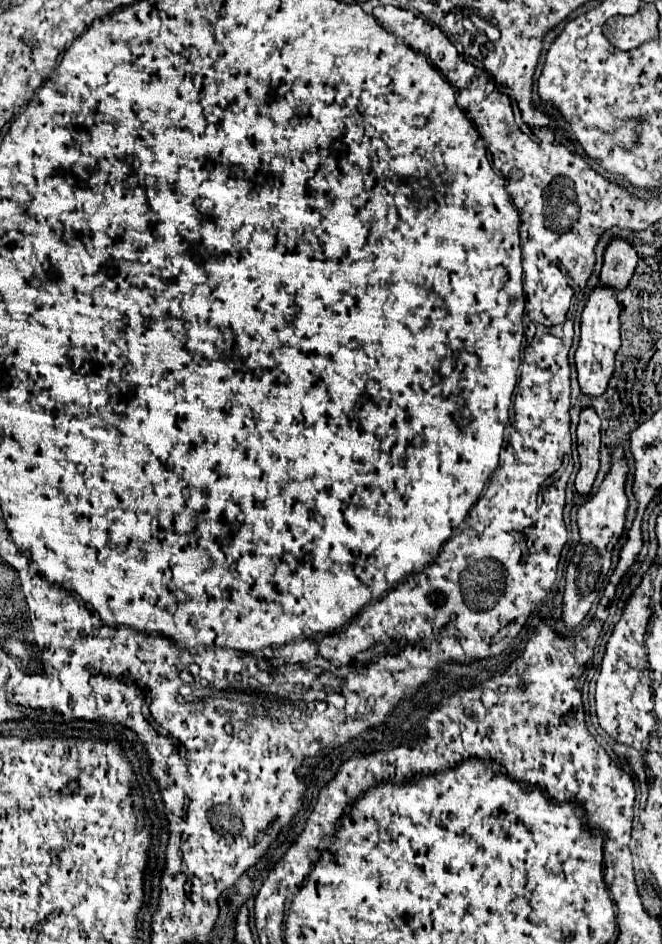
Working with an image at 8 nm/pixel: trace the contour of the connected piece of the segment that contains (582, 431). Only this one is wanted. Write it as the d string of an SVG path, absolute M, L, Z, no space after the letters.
M586 407L580 413L578 423L578 455L580 471L576 475L576 489L580 495L590 493L598 473L598 451L600 451L600 419L594 407Z

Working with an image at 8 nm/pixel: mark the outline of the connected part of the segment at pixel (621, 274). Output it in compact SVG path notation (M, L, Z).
M614 237L604 251L604 265L602 265L600 281L620 291L628 285L636 269L636 263L638 263L638 255L634 247L626 239Z

